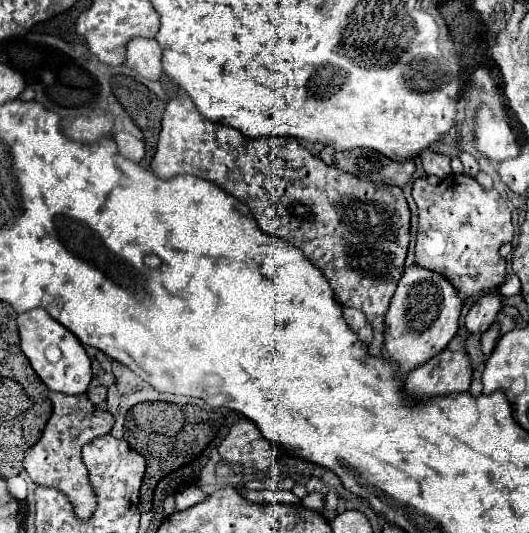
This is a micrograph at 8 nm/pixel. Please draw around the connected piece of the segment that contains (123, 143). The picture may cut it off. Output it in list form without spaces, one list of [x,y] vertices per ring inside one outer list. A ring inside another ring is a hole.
[[[118,132],[114,136],[114,140],[116,140],[116,146],[118,146],[118,150],[120,150],[122,156],[126,156],[126,158],[130,158],[134,162],[142,160],[142,156],[144,156],[144,144],[138,138],[130,136],[128,132]]]

